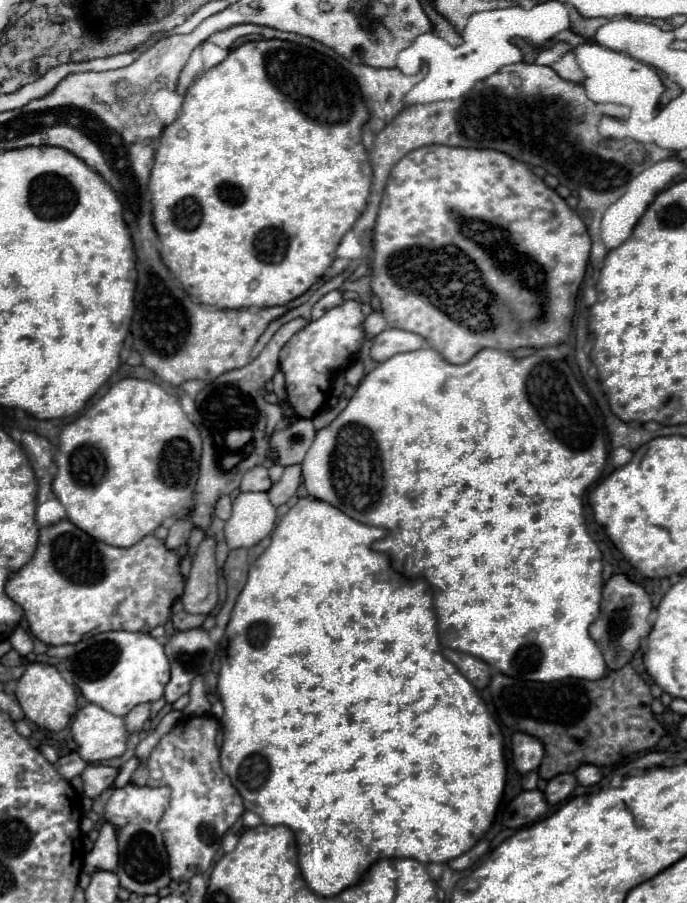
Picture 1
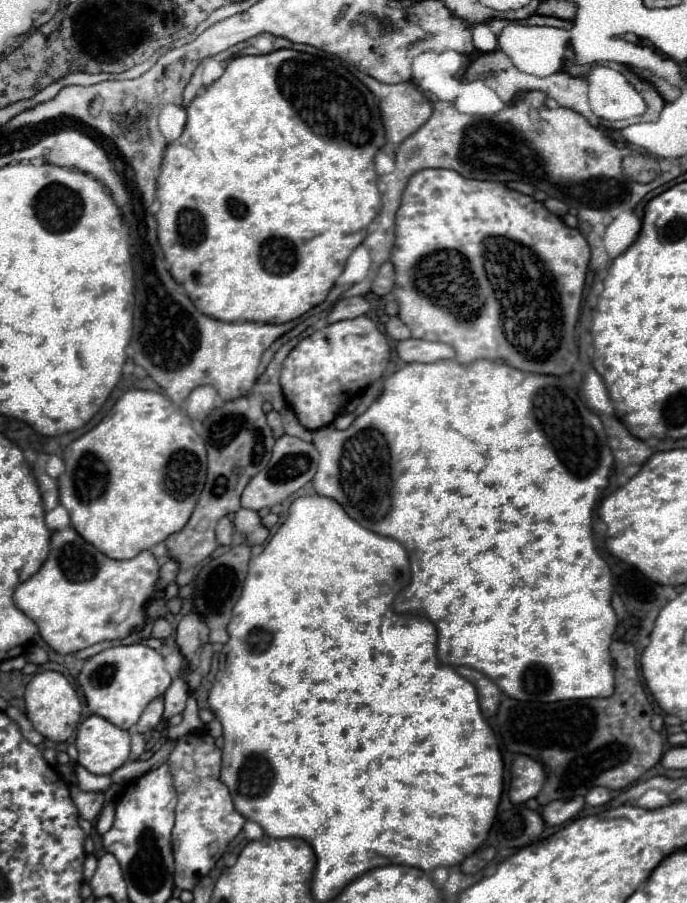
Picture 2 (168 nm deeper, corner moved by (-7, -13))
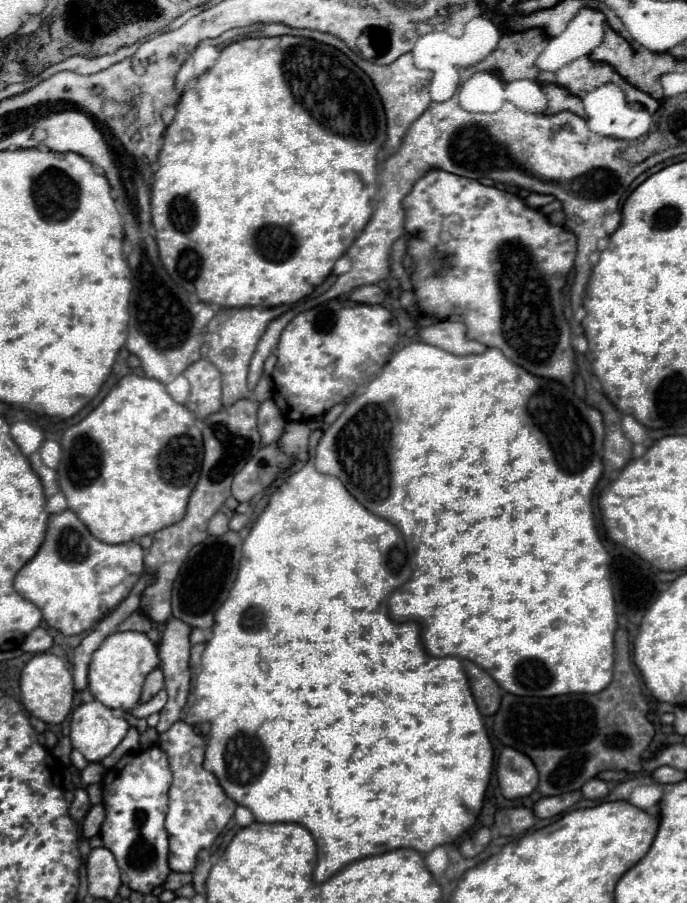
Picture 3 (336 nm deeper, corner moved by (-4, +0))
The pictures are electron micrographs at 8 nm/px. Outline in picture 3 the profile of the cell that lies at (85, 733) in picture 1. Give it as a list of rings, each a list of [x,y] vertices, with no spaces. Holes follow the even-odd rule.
[[[92,700],[72,712],[70,740],[88,762],[100,762],[122,742],[130,724],[114,710]]]

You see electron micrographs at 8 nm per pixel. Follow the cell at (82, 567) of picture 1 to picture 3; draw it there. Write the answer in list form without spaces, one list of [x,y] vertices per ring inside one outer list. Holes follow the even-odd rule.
[[[64,510],[62,514],[50,516],[46,540],[40,546],[38,554],[16,574],[14,590],[42,610],[42,616],[50,628],[66,636],[72,636],[90,630],[104,616],[108,616],[128,596],[132,586],[142,576],[142,570],[144,570],[144,548],[138,542],[126,542],[116,546],[104,544],[88,532],[88,528],[78,520],[74,512]]]

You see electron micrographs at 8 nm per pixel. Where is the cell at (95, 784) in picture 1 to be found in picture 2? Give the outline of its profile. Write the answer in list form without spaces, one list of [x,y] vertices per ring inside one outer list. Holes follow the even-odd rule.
[[[71,785],[71,799],[75,801],[75,805],[79,809],[79,815],[87,821],[97,819],[97,815],[103,809],[103,803],[105,803],[103,793],[85,793],[77,785]]]

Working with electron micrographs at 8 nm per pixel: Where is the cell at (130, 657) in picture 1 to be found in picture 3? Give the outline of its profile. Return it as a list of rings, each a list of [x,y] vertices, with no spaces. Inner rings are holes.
[[[142,632],[110,634],[100,644],[100,648],[92,654],[90,672],[88,672],[88,690],[104,706],[108,706],[112,710],[122,708],[124,712],[128,712],[138,704],[146,676],[158,666],[160,666],[158,648],[146,634],[142,634]]]

